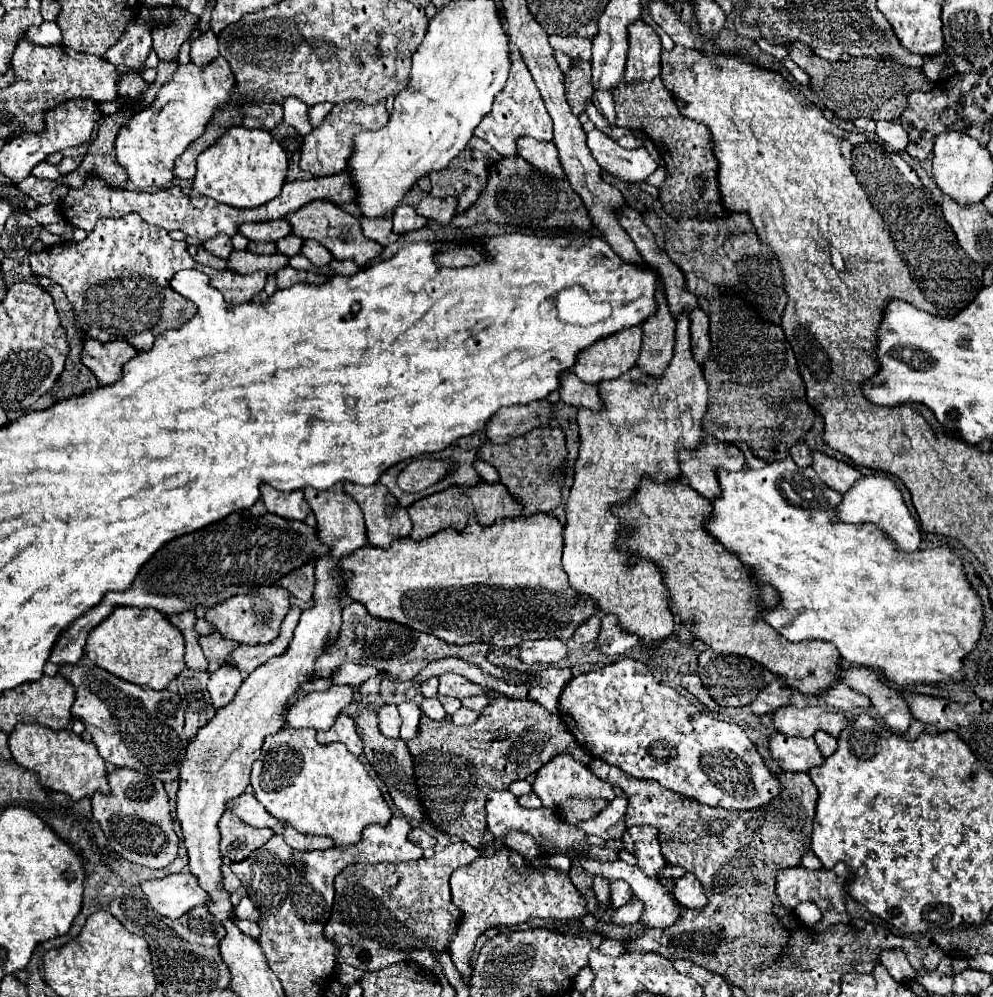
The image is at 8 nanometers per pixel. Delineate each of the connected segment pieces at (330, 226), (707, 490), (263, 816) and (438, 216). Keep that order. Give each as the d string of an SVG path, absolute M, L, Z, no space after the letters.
M325 199L323 201L311 201L309 205L303 205L299 211L289 213L289 217L285 217L285 219L289 219L289 223L293 227L293 231L291 231L293 235L297 235L301 239L313 239L313 241L321 243L333 255L333 259L337 259L337 261L351 259L359 267L365 267L369 261L373 261L383 251L381 245L363 237L359 219L355 219L353 215L345 213L335 203L325 201Z
M707 437L695 451L681 451L679 461L683 477L689 481L691 489L709 501L721 497L721 487L717 483L719 469L741 471L747 467L745 455L739 447L733 443L721 443L713 437Z
M243 793L243 795L239 795L237 799L229 801L227 809L231 809L241 821L245 821L245 823L251 825L251 827L259 827L259 829L261 829L261 827L269 827L269 829L273 829L273 831L285 827L285 821L275 819L275 817L255 799L253 793Z
M425 195L417 207L417 213L437 221L439 225L449 225L455 215L455 207L457 207L457 201L453 201L453 197L437 199L437 197Z

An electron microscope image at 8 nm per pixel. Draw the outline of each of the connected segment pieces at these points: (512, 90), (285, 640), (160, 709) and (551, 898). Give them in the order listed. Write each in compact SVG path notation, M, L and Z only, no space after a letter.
M519 49L511 51L511 71L509 71L509 79L507 85L503 87L503 91L499 93L497 101L493 101L493 109L491 113L485 117L485 121L481 121L481 125L475 129L475 135L483 141L487 141L499 155L509 157L509 155L517 155L515 149L515 139L517 137L533 137L533 139L545 139L551 141L553 139L553 125L551 125L551 117L543 105L543 99L539 95L539 89L535 87L535 81L529 73L529 69L525 67L525 61L519 53Z
M291 609L281 625L281 633L277 637L277 641L269 643L269 645L259 645L259 647L237 647L233 649L233 655L229 655L229 665L231 667L237 667L239 671L243 673L253 673L261 663L269 661L271 657L277 657L277 655L283 655L291 637L293 637L293 631L297 627L297 621L299 621L299 609Z
M65 665L59 673L77 689L77 699L71 707L73 719L85 725L107 763L149 773L159 781L179 777L187 739L183 733L183 705L177 693L169 689L153 691L145 685L123 681L95 665Z
M501 847L493 857L479 857L467 867L461 867L453 871L451 875L451 895L453 903L461 907L463 921L457 927L457 933L451 937L451 959L457 967L457 971L469 979L471 977L471 951L475 945L475 939L491 929L491 927L510 927L525 923L529 919L581 919L587 915L585 899L579 895L575 885L571 883L567 873L561 873L553 867L547 867L545 871L535 869L531 861L525 861L529 867L529 873L517 873L515 867L509 863L511 849Z

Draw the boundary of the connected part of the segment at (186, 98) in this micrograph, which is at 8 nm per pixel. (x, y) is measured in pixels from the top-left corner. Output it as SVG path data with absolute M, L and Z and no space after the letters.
M219 57L213 65L205 65L205 69L197 69L193 63L179 67L173 81L161 87L157 101L141 113L135 113L117 133L115 155L129 181L139 189L169 187L173 181L175 159L205 131L215 109L229 103L233 85L233 73L223 57Z

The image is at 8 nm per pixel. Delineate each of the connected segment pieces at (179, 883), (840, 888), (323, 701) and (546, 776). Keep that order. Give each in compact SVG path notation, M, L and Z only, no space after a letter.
M175 873L155 881L143 881L141 891L151 907L169 919L179 919L195 905L205 905L207 901L207 893L197 885L197 877L191 873Z
M839 863L831 871L825 871L825 869L809 871L809 869L799 865L799 867L793 867L793 869L781 871L777 875L777 895L779 895L781 903L789 905L791 909L795 909L803 901L813 901L813 903L819 905L823 919L827 919L829 923L849 923L849 915L847 915L847 909L845 909L845 895L847 895L845 885L849 883L849 877L851 877L851 869L847 869L845 863Z
M331 685L323 693L307 693L283 711L285 727L311 727L315 731L327 731L335 723L341 709L347 707L353 697L355 691L345 685Z
M561 753L555 755L551 761L547 761L541 771L537 771L537 777L533 781L533 793L537 797L541 797L543 807L557 807L561 801L567 801L569 797L577 795L577 797L601 797L611 801L615 797L613 787L601 779L597 779L587 765L583 765L581 761L575 761L571 755Z

